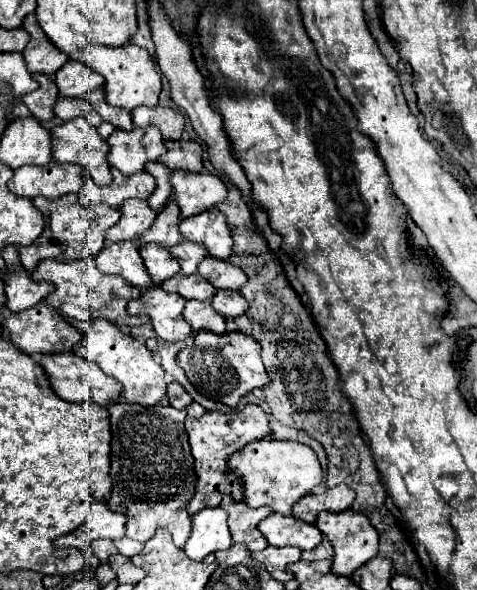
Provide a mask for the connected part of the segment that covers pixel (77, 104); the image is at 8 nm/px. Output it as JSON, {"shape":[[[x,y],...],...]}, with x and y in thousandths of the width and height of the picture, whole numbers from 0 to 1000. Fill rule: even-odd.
{"shape":[[[128,164],[128,168],[115,175],[111,188],[115,188],[115,195],[128,198],[132,205],[145,205],[145,202],[170,195],[170,198],[187,202],[199,215],[212,208],[208,192],[203,192],[203,188],[191,181],[191,175],[182,175],[182,168],[174,168],[174,164],[161,164],[161,168]]]}

